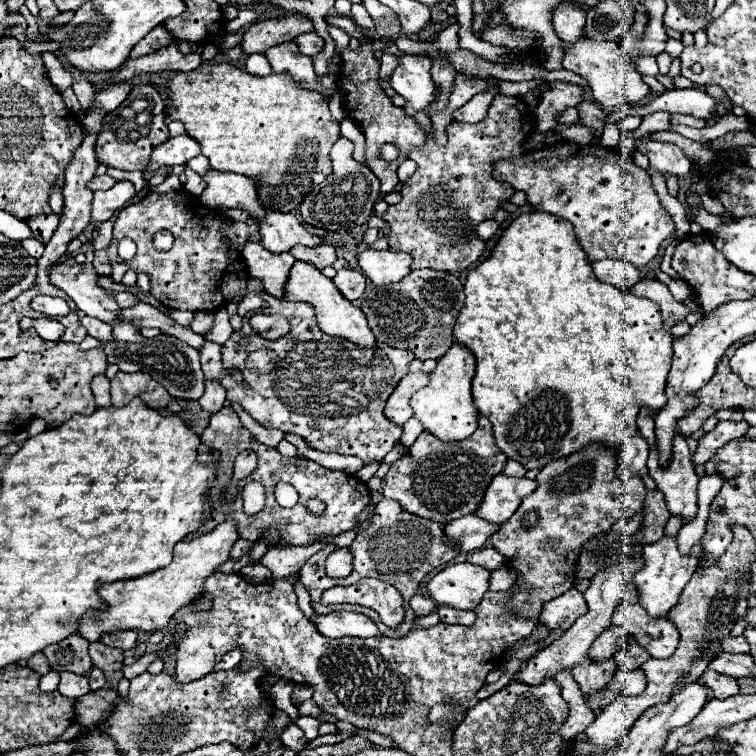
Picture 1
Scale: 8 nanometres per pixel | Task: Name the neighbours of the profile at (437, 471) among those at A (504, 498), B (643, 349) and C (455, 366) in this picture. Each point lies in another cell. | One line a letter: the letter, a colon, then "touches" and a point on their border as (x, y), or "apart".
A: touches (484, 491)
B: touches (493, 435)
C: touches (453, 440)

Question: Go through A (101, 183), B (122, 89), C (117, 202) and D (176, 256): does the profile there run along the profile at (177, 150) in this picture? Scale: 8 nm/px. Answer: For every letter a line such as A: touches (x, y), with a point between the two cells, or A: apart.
A: apart
B: apart
C: apart
D: apart

